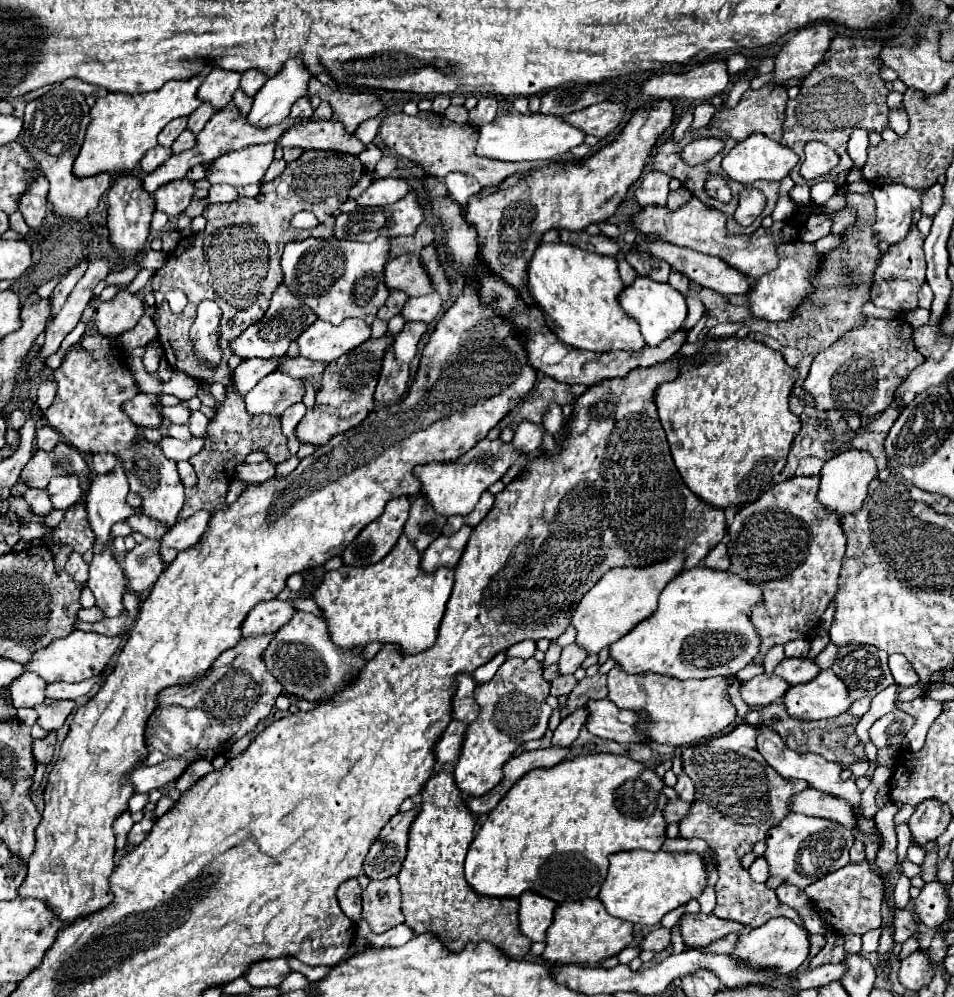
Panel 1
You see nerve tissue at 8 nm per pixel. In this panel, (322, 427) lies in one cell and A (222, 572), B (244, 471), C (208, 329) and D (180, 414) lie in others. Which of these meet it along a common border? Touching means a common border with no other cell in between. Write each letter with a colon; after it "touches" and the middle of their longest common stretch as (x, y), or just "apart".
A: touches (345, 431)
B: apart
C: apart
D: apart

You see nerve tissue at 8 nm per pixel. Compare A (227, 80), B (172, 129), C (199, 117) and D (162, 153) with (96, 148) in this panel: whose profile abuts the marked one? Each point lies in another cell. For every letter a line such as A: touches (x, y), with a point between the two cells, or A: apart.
A: touches (199, 87)
B: touches (166, 125)
C: touches (194, 109)
D: touches (145, 152)

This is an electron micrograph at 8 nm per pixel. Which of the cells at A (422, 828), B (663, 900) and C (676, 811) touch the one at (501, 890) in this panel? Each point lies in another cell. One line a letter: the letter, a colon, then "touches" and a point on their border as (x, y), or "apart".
A: touches (471, 886)
B: touches (621, 851)
C: touches (662, 812)

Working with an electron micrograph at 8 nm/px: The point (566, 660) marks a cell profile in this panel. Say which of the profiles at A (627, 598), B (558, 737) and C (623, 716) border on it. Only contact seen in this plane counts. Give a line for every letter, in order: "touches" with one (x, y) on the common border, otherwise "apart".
A: touches (581, 648)
B: apart
C: apart

